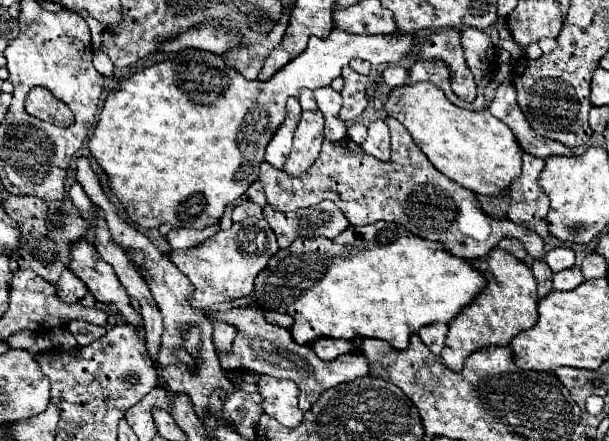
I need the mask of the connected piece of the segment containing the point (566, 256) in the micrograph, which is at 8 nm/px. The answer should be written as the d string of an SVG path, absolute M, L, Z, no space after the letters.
M554 248L546 254L546 264L550 266L552 272L560 272L560 270L566 270L566 268L572 268L574 266L574 252L572 248Z

